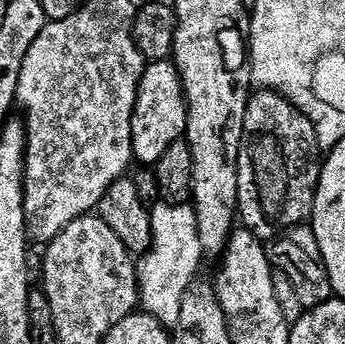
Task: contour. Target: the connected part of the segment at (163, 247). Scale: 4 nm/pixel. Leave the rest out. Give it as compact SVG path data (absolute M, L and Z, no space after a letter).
M160 204L153 206L153 247L140 259L137 268L139 283L139 306L144 313L158 318L167 328L176 328L179 324L179 312L183 312L183 296L187 288L198 277L203 251L197 227L197 211L189 204Z

